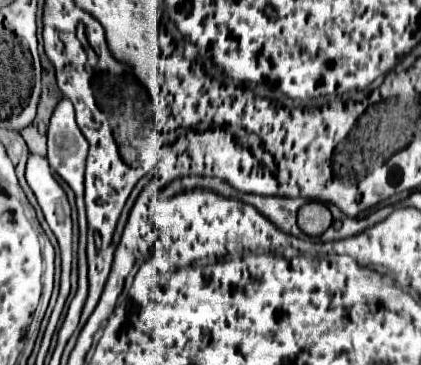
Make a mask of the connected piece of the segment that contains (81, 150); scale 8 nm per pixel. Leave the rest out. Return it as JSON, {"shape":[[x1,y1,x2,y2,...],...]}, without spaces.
{"shape":[[62,98,50,118,50,128,48,128,48,162,52,166,54,172,58,172,66,184,74,190,76,194,76,206,78,206,78,220,84,226,84,164,86,164,86,156,88,156,88,142,76,120,74,120,74,106,68,98]]}

